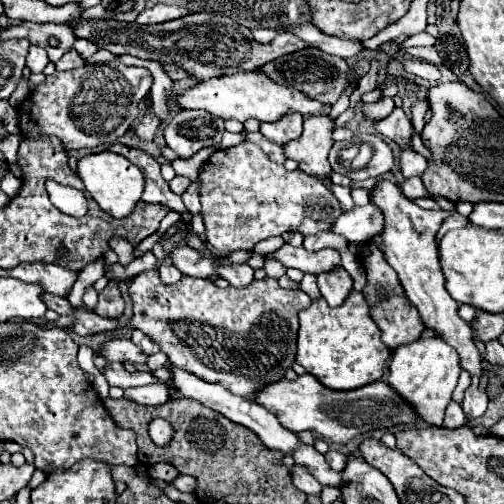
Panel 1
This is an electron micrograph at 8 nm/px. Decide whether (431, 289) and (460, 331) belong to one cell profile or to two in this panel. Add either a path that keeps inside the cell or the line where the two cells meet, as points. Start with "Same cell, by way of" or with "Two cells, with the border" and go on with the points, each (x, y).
Same cell, by way of (442, 314)

